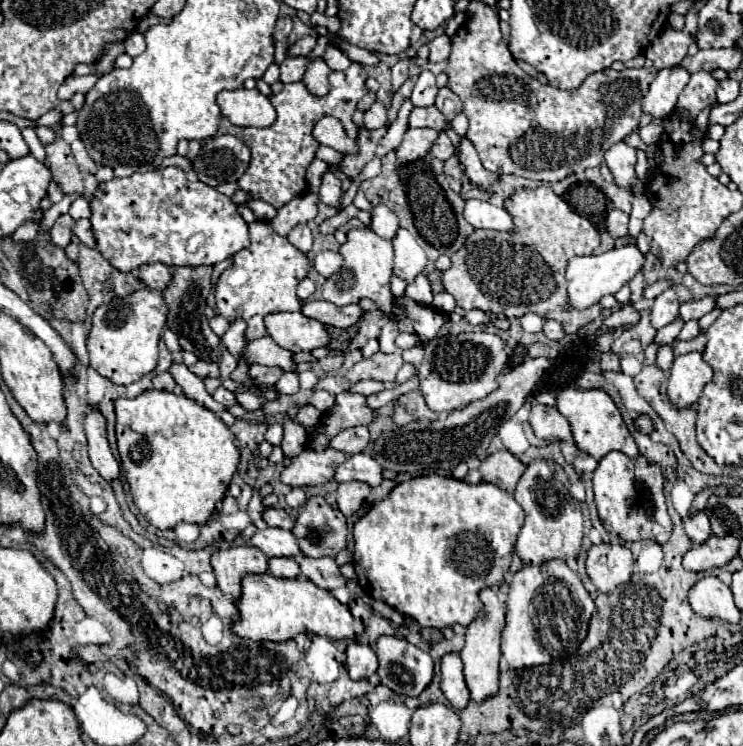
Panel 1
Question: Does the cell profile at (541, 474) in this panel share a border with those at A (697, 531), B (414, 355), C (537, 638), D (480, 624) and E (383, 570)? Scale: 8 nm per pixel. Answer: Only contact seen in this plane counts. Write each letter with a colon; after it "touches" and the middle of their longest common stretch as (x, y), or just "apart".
A: apart
B: apart
C: touches (547, 561)
D: apart
E: touches (523, 521)

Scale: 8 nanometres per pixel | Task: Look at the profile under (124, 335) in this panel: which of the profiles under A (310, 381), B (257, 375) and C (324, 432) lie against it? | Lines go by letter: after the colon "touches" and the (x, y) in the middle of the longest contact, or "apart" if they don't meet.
A: apart
B: apart
C: apart

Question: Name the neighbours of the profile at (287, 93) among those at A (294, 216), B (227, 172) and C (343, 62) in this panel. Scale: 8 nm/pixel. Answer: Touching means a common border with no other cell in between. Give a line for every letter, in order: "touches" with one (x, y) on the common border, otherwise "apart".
A: touches (292, 199)
B: touches (249, 159)
C: touches (343, 69)

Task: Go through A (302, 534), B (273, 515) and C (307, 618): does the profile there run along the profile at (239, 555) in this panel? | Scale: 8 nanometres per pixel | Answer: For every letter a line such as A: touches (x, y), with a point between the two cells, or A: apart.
A: apart
B: apart
C: touches (242, 580)

